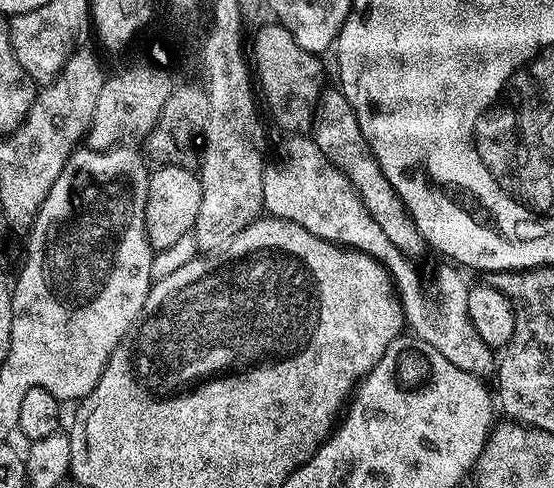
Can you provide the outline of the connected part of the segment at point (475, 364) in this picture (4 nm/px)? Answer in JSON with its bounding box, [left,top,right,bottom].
[263,135,495,378]

